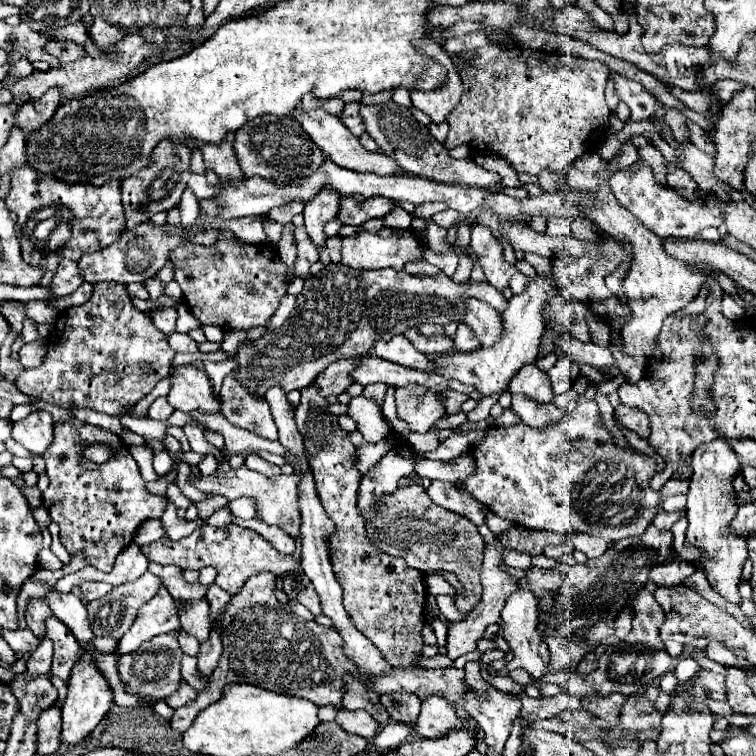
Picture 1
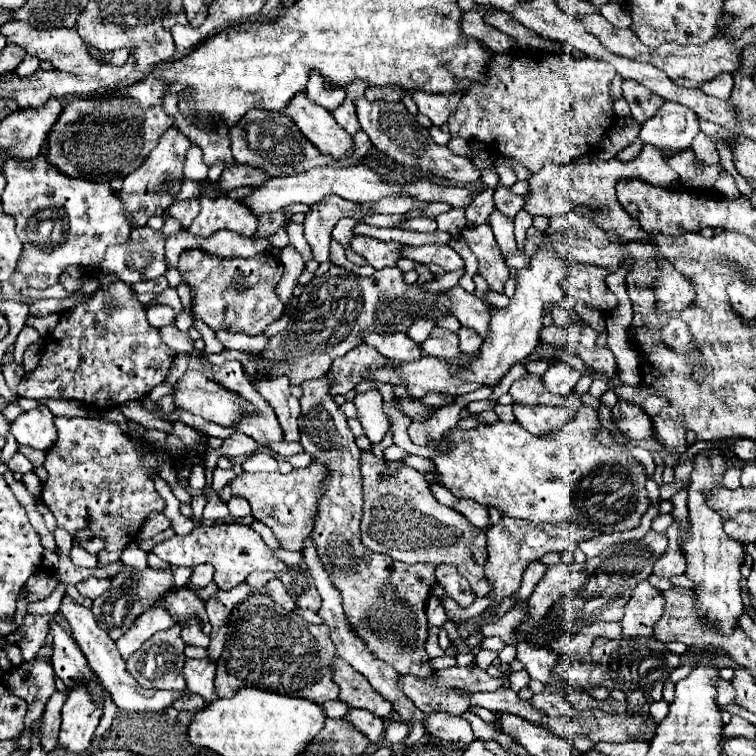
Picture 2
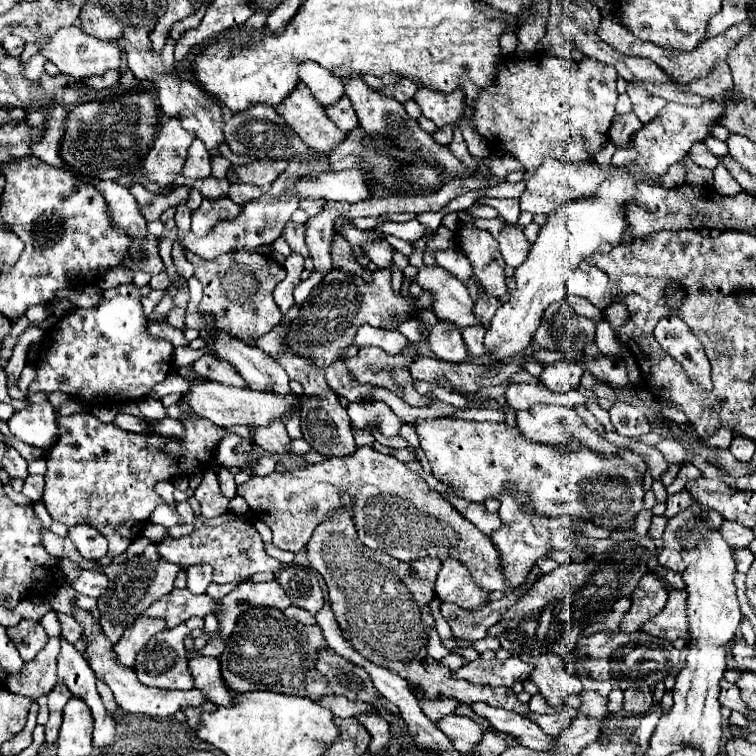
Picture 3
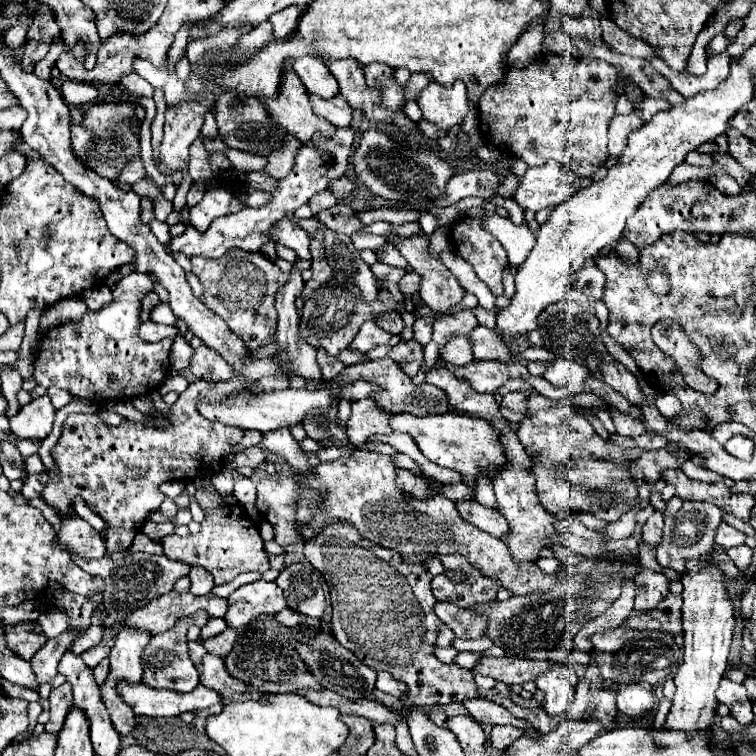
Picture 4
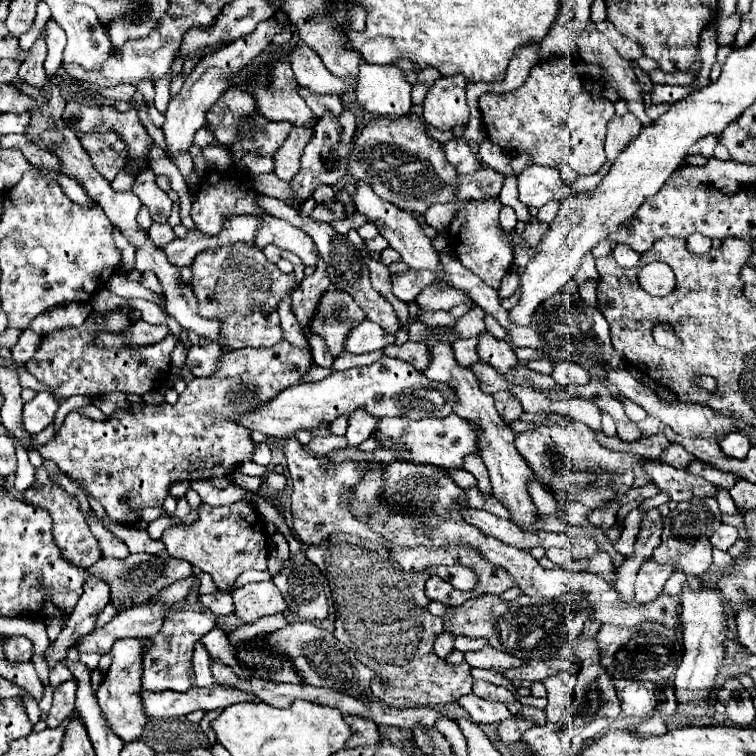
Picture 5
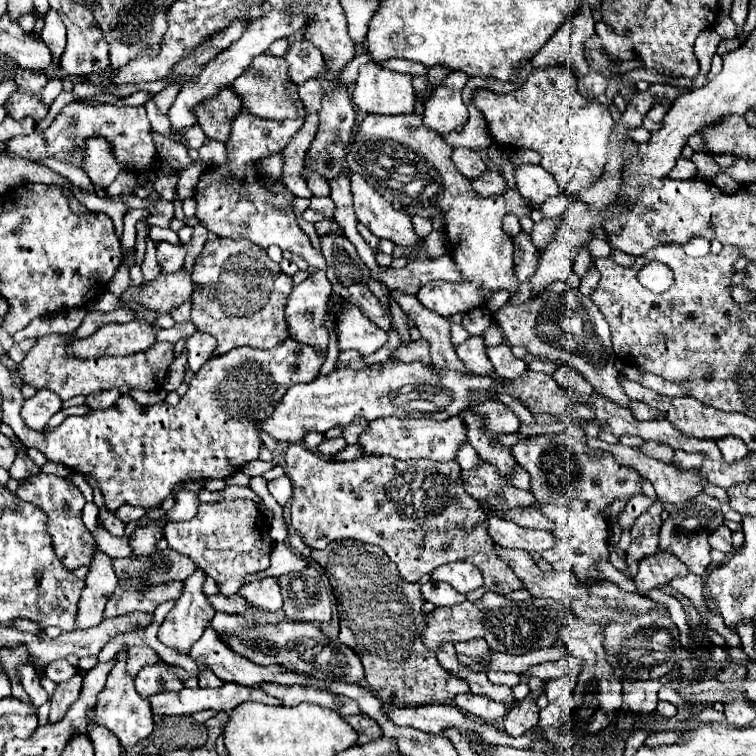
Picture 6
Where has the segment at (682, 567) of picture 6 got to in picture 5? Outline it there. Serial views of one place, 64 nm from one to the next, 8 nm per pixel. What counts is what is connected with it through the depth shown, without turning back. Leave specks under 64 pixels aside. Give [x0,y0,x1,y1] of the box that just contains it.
[636,560,676,602]

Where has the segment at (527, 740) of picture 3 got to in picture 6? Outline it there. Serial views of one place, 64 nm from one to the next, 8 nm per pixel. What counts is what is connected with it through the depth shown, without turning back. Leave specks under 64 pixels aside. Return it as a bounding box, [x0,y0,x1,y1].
[454,692,506,722]

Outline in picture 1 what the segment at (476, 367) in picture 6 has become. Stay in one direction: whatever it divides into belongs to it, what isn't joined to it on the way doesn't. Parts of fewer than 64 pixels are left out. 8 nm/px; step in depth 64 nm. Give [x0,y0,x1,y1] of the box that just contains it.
[404,328,454,356]

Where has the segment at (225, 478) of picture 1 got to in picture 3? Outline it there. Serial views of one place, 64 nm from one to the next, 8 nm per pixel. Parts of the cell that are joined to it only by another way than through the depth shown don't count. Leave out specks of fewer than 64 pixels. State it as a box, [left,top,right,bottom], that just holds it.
[238,446,522,594]

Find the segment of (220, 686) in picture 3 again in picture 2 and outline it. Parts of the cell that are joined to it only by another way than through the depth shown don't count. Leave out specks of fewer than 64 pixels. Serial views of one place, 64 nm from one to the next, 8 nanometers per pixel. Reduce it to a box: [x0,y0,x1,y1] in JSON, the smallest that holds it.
[184,658,220,702]

